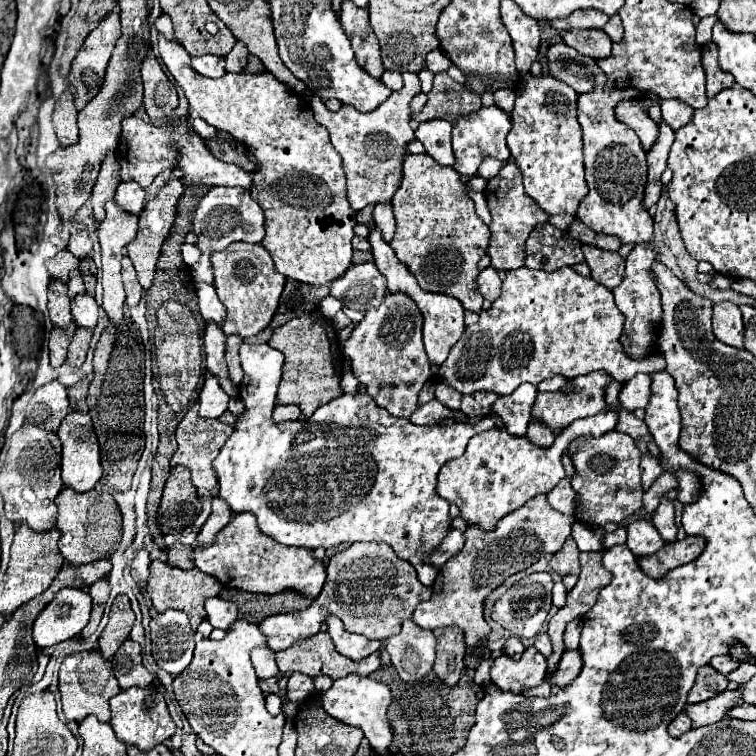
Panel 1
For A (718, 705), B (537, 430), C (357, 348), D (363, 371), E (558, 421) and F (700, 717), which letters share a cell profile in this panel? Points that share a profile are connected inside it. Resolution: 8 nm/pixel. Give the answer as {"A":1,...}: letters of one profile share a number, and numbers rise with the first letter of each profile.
{"A":1,"B":2,"C":3,"D":3,"E":4,"F":1}

